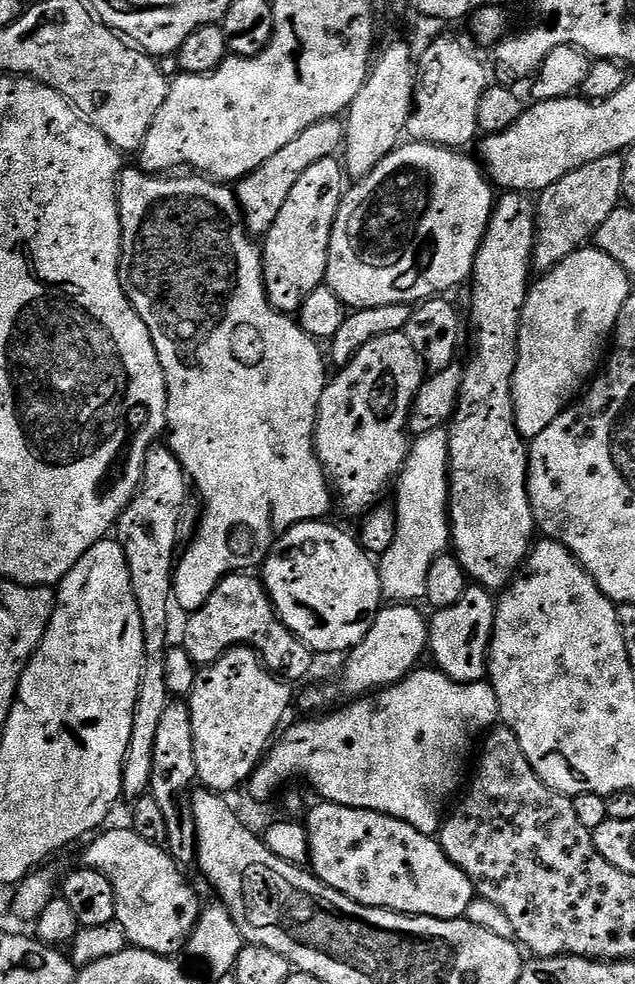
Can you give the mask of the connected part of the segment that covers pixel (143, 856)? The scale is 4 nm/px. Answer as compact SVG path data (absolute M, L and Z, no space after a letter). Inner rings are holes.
M131 827L103 832L93 835L83 845L82 864L85 868L104 872L106 878L110 878L110 886L114 886L116 895L115 923L122 926L131 947L139 948L141 952L175 957L202 915L200 896L184 877L185 869L161 845L138 838Z

